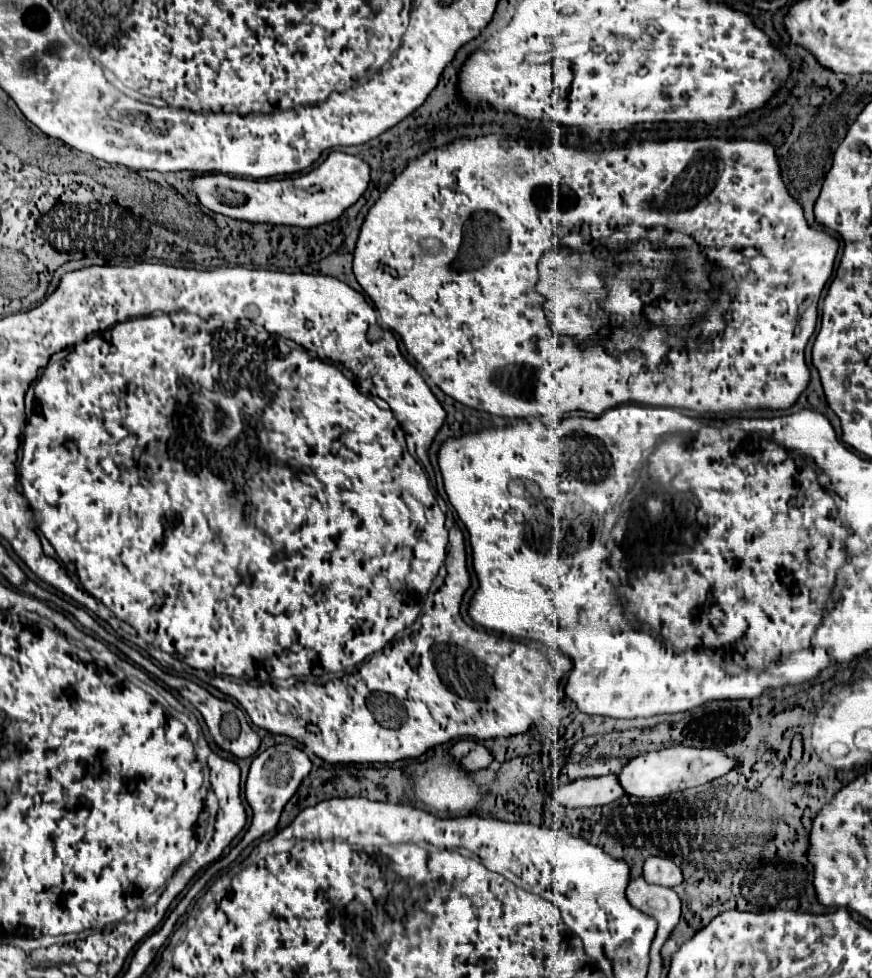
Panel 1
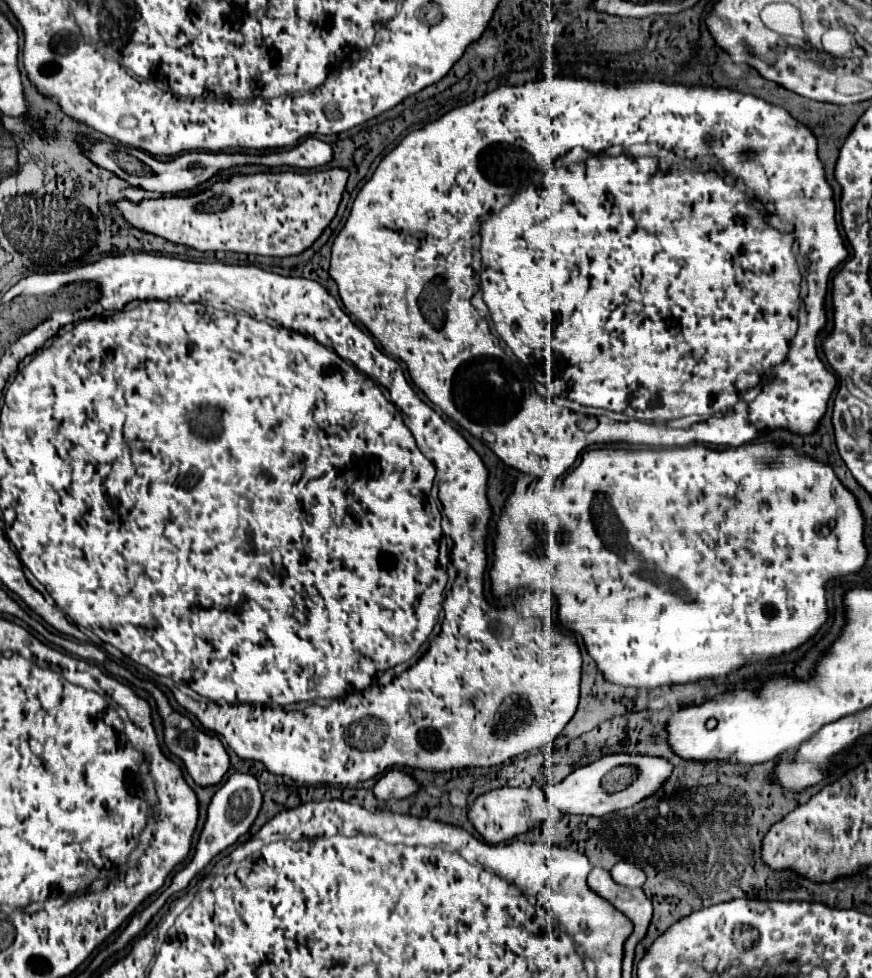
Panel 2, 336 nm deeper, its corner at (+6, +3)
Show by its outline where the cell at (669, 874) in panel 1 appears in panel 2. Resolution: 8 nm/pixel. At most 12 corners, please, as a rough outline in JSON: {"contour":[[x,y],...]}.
{"contour":[[618,862],[612,878],[628,888],[642,888],[646,872],[630,862]]}

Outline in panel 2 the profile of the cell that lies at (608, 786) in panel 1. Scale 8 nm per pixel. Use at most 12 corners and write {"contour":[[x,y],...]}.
{"contour":[[510,788],[478,796],[468,816],[498,844],[558,814],[544,790]]}

